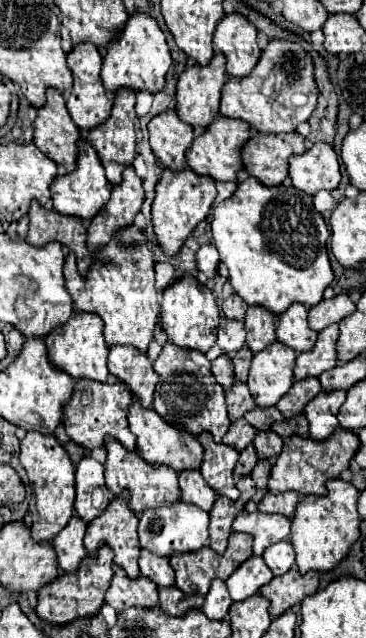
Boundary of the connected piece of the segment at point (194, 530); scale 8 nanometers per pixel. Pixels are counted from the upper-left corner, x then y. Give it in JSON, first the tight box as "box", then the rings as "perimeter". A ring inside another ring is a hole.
{"box":[139,500,209,556],"perimeter":[[[183,500],[175,502],[173,506],[159,506],[149,508],[145,514],[139,516],[139,540],[141,548],[147,548],[161,556],[171,556],[173,552],[195,552],[209,542],[209,514],[199,506],[187,504]]]}

